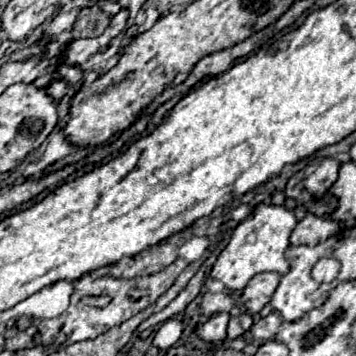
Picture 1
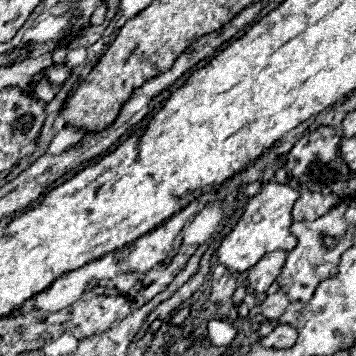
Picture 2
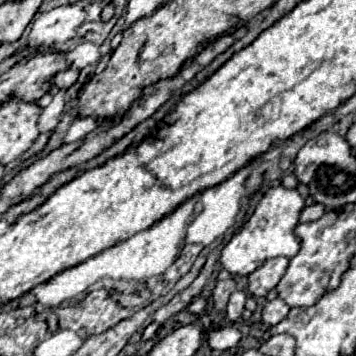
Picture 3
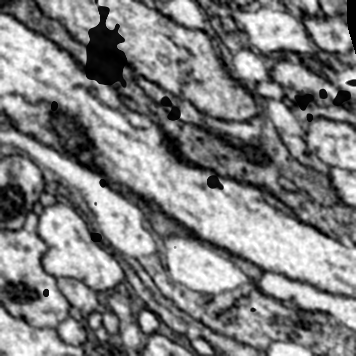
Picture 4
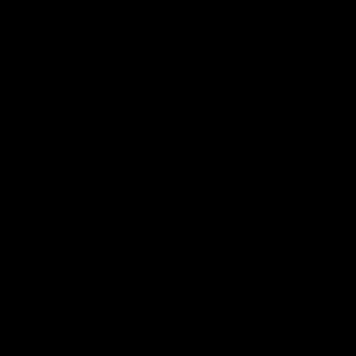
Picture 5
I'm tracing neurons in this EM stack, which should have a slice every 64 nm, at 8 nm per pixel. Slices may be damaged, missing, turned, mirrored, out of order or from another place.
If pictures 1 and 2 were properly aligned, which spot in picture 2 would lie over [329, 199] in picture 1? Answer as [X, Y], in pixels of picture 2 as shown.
[327, 171]

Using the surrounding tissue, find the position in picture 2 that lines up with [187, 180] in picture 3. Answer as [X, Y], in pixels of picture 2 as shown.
[184, 179]

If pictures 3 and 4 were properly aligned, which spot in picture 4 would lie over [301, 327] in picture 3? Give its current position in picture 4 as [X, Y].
[48, 346]

